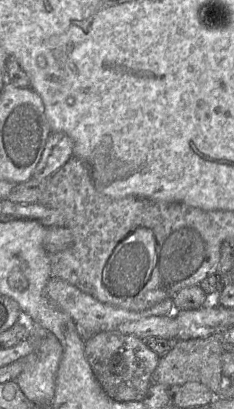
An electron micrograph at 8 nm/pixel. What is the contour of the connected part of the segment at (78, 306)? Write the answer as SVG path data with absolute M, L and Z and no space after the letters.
M56 277L50 278L47 282L45 294L55 306L66 312L73 319L76 326L79 327L80 335L84 339L98 332L114 330L118 325L125 322L137 321L151 316L165 316L173 307L172 299L165 299L155 306L139 312L117 308L96 300L91 295Z

